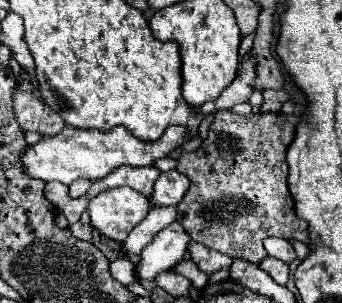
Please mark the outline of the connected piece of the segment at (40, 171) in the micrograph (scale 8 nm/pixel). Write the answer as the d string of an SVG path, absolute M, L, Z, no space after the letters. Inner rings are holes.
M66 126L60 134L52 138L44 138L34 146L28 146L24 152L24 168L26 174L44 182L62 182L70 186L78 178L104 178L112 170L120 166L150 166L156 160L172 154L176 148L180 148L188 140L188 132L184 126L170 126L164 136L156 142L142 142L134 138L124 126L118 126L110 132L98 132L98 130L76 130L72 126Z

